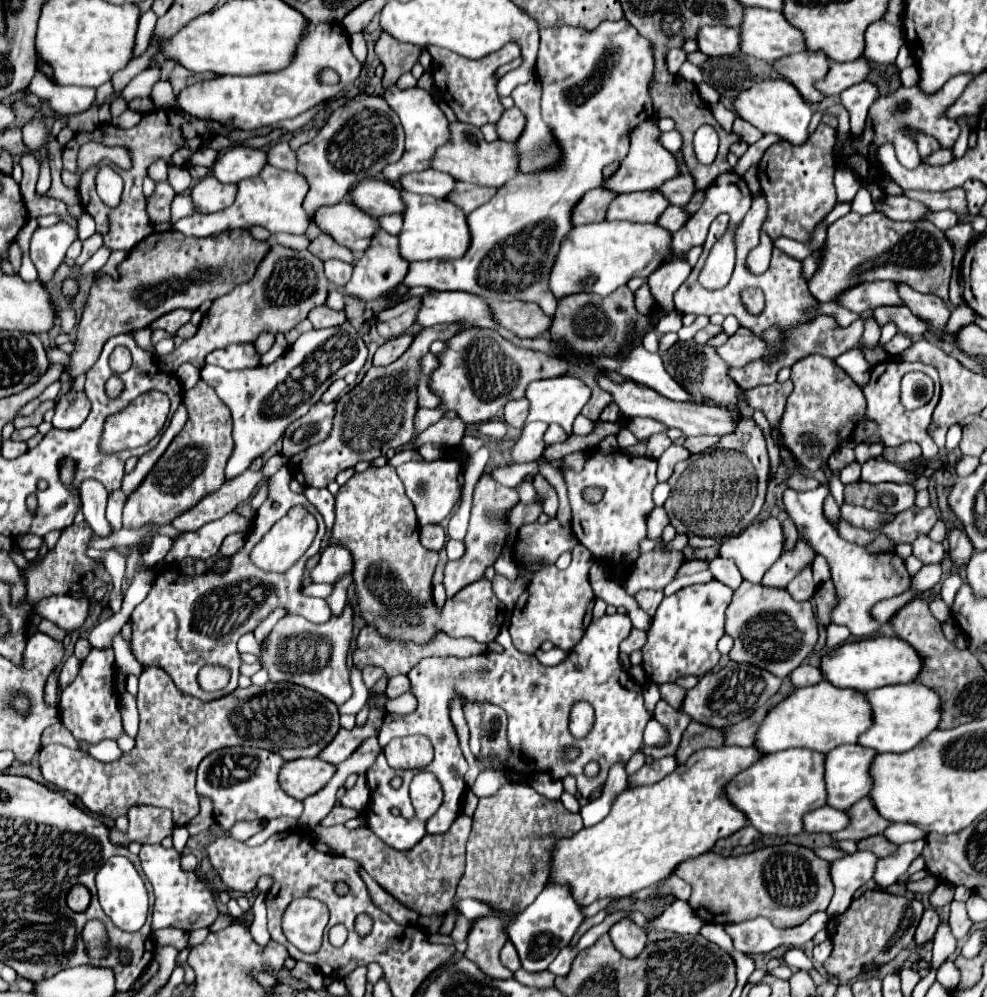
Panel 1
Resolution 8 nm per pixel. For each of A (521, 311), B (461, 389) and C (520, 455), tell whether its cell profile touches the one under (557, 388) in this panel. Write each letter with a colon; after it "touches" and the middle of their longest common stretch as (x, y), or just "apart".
A: apart
B: touches (544, 379)
C: touches (539, 421)

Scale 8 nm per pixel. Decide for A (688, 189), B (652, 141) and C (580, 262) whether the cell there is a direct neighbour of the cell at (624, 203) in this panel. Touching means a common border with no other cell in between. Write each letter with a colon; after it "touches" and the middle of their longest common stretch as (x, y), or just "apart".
A: touches (665, 196)
B: touches (637, 191)
C: touches (631, 221)

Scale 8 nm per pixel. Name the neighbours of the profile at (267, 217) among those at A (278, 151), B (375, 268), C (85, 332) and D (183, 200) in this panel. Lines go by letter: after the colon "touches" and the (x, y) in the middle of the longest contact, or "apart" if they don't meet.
A: touches (281, 169)
B: apart
C: touches (206, 235)
D: touches (185, 216)

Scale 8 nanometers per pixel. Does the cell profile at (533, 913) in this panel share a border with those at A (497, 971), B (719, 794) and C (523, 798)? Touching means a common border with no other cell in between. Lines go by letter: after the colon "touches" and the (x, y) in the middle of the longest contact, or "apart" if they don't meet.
A: touches (507, 933)
B: touches (570, 890)
C: touches (533, 900)

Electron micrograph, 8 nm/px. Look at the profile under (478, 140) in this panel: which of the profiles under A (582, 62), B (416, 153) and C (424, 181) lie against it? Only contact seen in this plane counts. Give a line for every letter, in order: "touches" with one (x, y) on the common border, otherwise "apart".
A: touches (508, 181)
B: touches (443, 144)
C: touches (445, 173)

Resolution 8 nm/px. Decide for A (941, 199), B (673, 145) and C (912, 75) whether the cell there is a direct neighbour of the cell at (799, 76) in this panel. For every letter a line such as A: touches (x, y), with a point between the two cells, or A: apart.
A: apart
B: apart
C: apart

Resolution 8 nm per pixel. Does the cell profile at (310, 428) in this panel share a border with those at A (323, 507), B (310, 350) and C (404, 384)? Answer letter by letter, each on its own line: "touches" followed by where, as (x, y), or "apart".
A: apart
B: touches (300, 417)
C: touches (325, 438)

